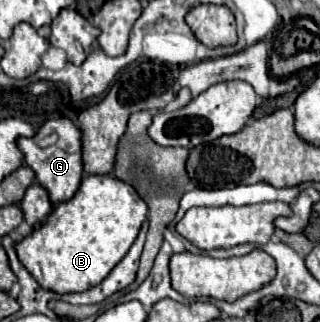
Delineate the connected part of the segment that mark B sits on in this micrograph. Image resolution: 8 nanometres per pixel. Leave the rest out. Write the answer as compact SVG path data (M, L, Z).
M86 176L72 200L52 210L48 220L16 246L20 262L36 282L52 292L86 292L100 284L134 244L148 206L136 188L114 176Z

